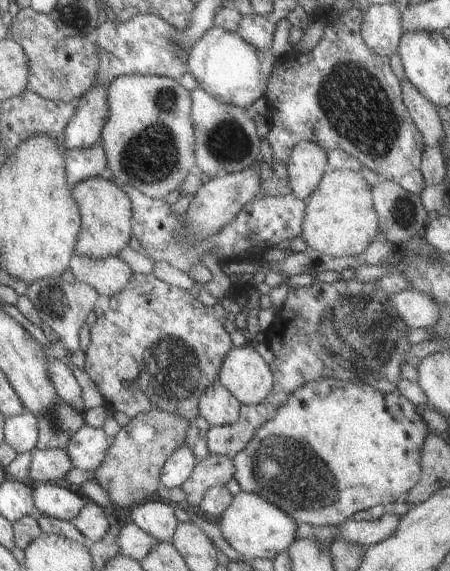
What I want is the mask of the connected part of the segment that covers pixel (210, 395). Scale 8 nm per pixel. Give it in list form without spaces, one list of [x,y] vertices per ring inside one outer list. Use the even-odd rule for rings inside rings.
[[[216,382],[209,385],[200,396],[198,417],[202,417],[209,426],[227,425],[237,419],[240,407],[235,397]]]

